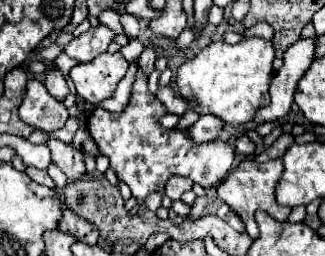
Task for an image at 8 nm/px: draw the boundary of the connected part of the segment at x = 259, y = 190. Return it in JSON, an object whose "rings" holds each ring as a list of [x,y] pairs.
{"rings":[[[244,159],[220,185],[218,185],[218,197],[230,205],[240,219],[246,225],[246,233],[256,239],[256,221],[254,221],[254,213],[256,211],[266,211],[268,215],[272,215],[276,221],[286,221],[290,215],[290,207],[280,207],[274,199],[274,189],[280,181],[284,173],[284,165],[282,159],[270,159],[266,163],[256,163],[252,159]]]}

